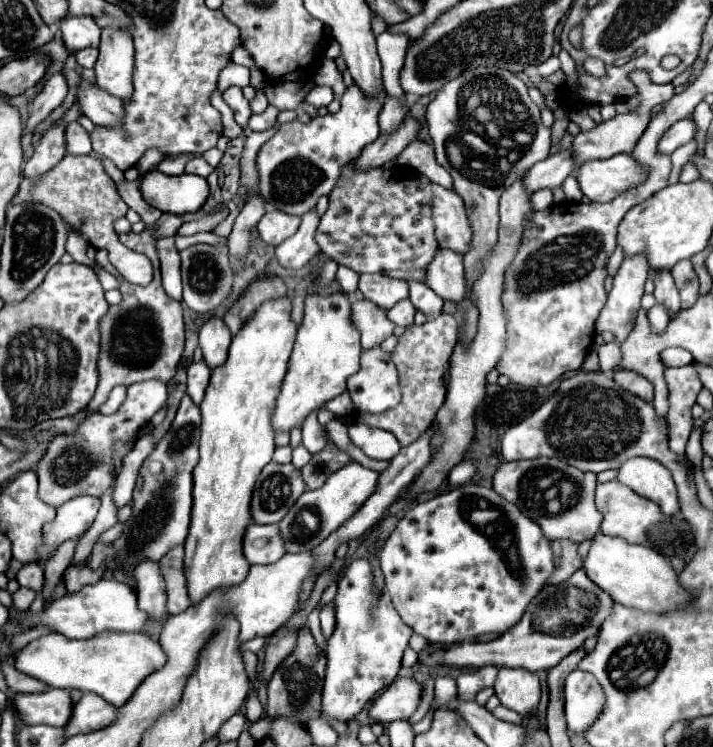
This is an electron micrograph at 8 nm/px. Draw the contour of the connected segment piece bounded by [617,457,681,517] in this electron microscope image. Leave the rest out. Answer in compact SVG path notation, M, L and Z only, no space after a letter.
M633 457L621 465L617 479L637 495L657 503L665 517L681 513L675 483L661 463L647 457Z

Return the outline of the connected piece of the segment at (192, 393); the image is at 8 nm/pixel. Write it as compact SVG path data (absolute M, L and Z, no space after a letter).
M199 361L199 363L189 365L187 375L189 375L189 379L187 379L187 395L193 399L193 403L201 405L201 401L205 397L207 383L209 383L209 377L211 377L211 371L203 361Z

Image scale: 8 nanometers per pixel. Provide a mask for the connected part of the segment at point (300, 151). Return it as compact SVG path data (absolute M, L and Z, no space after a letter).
M353 83L341 97L341 109L335 115L311 119L307 125L291 121L279 127L279 131L261 147L257 157L259 189L267 203L273 203L279 211L289 215L303 215L315 207L321 195L329 195L343 165L353 161L367 143L379 137L377 117L385 105L387 95L367 97Z

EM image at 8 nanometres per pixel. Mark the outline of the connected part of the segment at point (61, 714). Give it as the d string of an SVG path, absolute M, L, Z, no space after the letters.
M49 689L43 693L17 693L11 697L19 719L25 725L53 725L65 727L71 715L73 701L63 689Z

